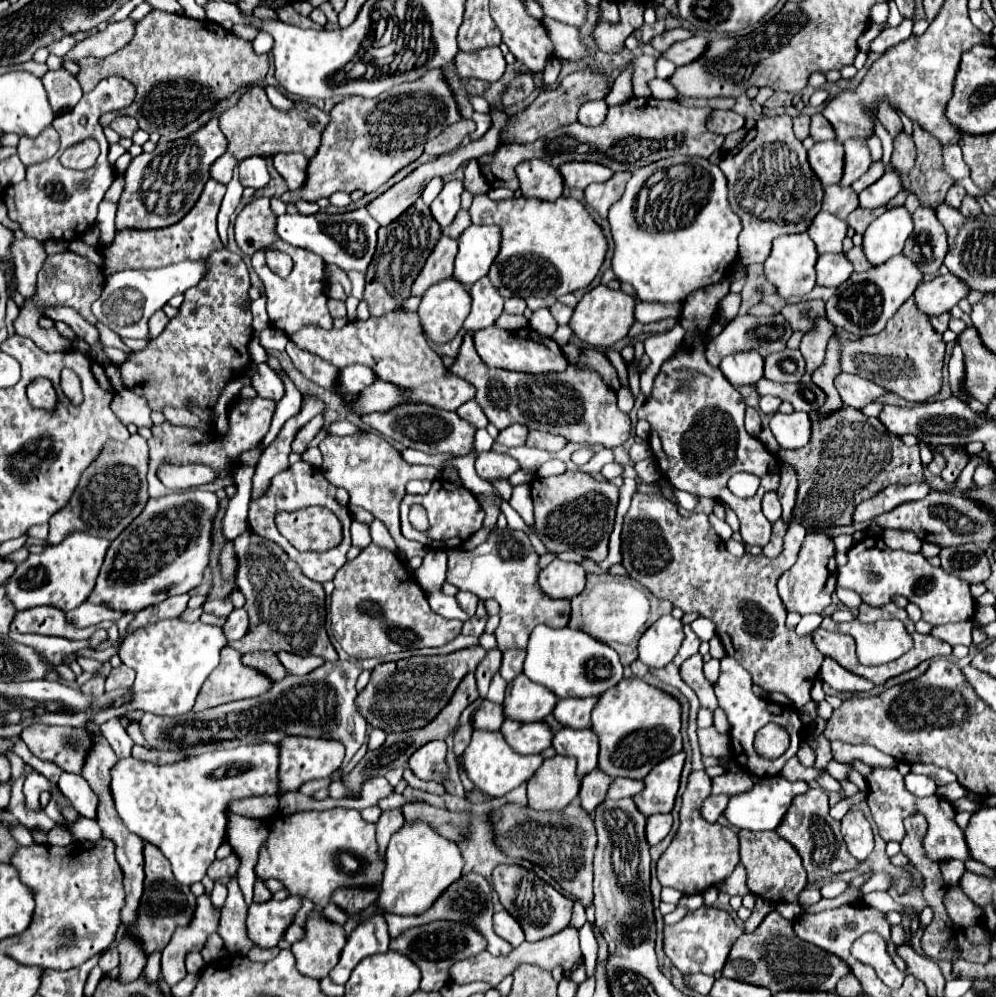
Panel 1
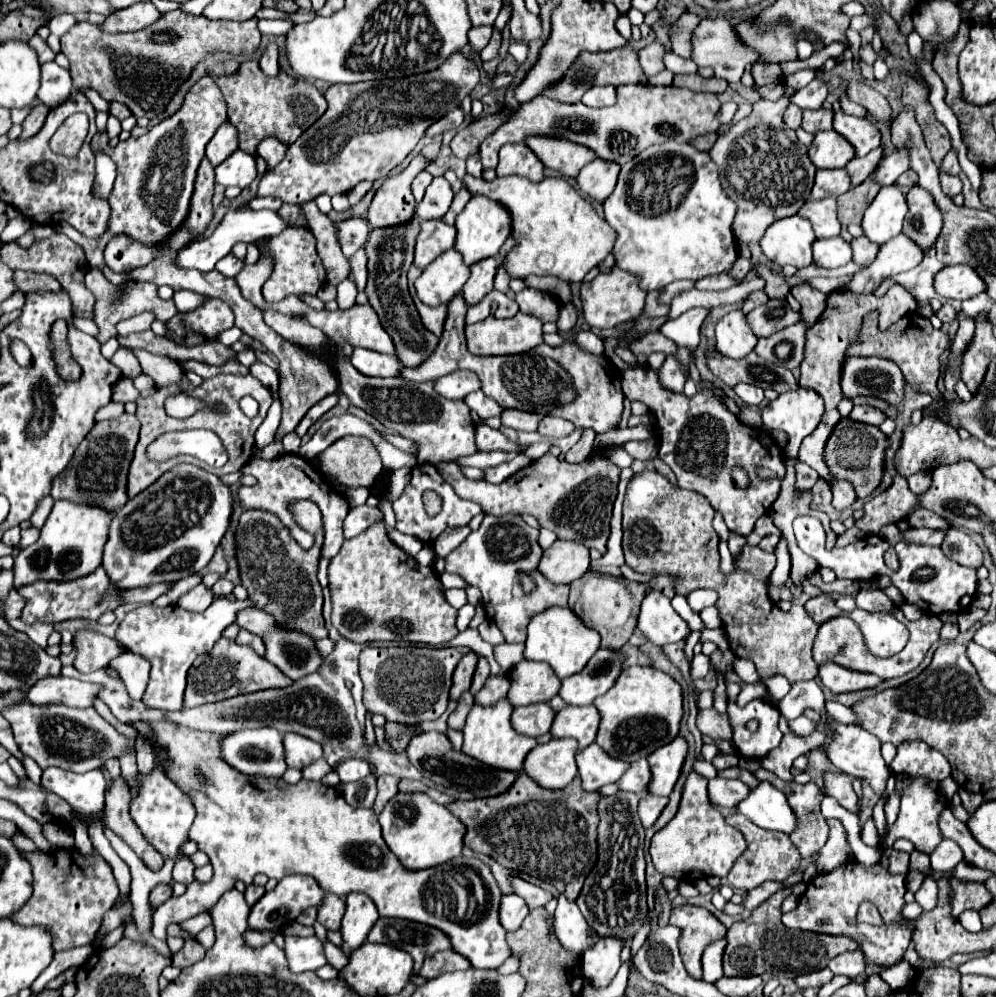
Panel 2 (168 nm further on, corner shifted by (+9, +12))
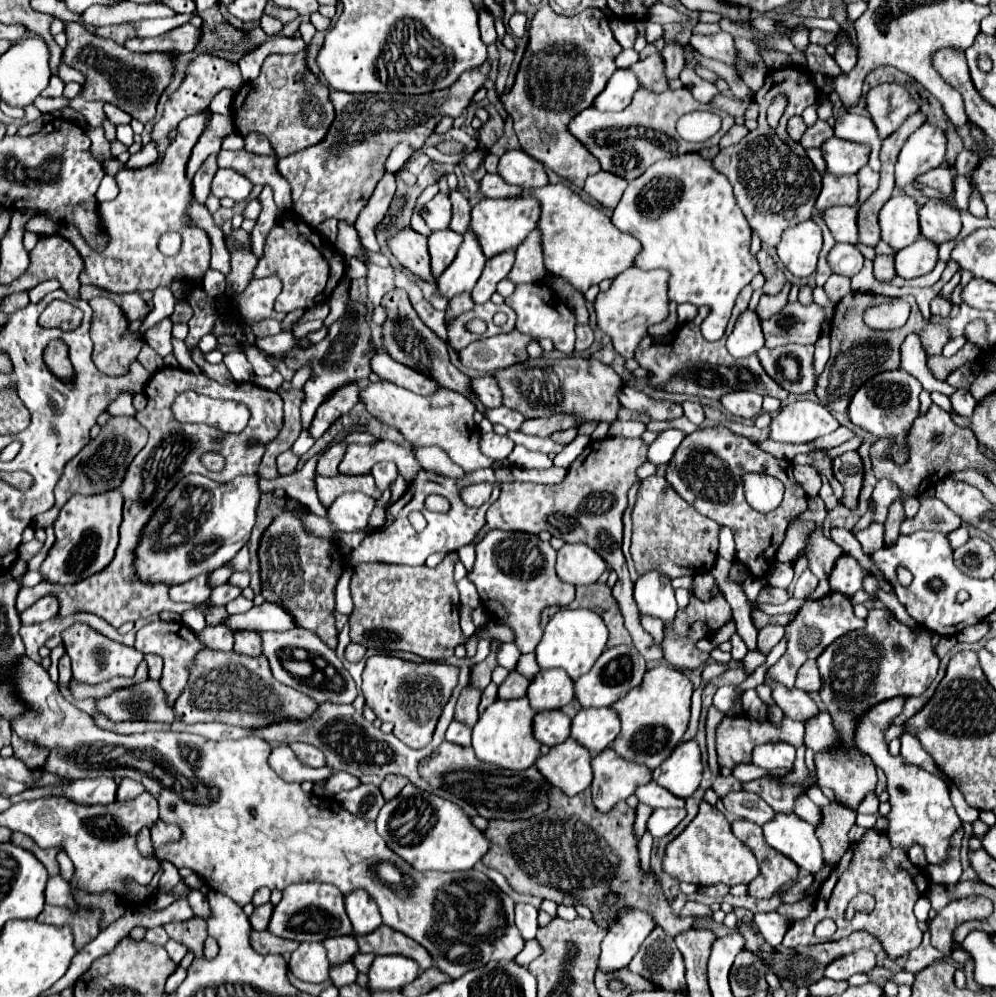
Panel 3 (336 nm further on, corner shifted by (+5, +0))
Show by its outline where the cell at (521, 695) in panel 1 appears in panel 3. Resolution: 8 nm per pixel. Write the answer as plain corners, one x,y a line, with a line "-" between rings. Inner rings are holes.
542,669
528,687
528,699
536,711
562,709
574,699
574,681
562,669

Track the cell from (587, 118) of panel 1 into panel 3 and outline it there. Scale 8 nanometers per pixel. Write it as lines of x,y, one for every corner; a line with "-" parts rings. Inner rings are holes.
618,69
610,77
606,89
596,97
594,105
600,111
622,111
630,105
632,95
638,91
638,87
638,77
630,69

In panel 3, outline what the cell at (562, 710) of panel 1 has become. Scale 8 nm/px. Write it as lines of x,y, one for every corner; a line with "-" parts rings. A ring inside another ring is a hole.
614,645
606,649
594,667
580,679
576,679
576,699
582,707
610,707
618,699
622,699
630,689
642,683
646,673
646,661
634,645

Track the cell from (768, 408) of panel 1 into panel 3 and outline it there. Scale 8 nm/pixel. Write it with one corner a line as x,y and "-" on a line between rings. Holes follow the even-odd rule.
732,391
720,397
720,403
738,419
754,419
762,413
762,397
752,391

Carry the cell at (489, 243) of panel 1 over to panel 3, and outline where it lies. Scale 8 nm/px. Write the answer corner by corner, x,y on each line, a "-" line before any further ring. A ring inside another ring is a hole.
532,195
520,197
498,197
498,199
482,199
472,207
472,229
480,239
486,257
494,257
496,253
504,253
512,247
518,247
530,231
536,229
540,221
540,203

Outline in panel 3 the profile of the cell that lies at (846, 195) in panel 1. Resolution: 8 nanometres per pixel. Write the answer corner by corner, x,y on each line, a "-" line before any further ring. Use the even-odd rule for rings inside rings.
832,173
824,175
816,209
828,209
834,205
856,205
856,203
858,203
856,175
842,175
842,177
836,177

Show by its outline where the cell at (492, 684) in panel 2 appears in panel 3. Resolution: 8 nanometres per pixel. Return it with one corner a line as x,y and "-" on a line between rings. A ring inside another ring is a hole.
512,671
504,685
500,685
498,689
498,697
500,699
518,699
518,697
524,697
526,691
528,691
528,685
530,685
530,679
526,679
524,675
520,675
518,671

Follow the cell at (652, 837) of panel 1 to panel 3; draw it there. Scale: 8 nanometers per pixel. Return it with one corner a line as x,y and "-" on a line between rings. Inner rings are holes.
654,809
648,819
648,831
654,839
668,835
682,819
686,817
686,809

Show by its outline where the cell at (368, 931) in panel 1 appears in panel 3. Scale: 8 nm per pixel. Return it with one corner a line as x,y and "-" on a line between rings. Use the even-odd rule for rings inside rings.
356,889
344,895
344,903
356,933
372,933
372,929
378,929
382,925
378,905
364,889

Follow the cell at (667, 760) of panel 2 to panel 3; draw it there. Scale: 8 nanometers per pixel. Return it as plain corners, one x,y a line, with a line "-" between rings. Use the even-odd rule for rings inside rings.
686,741
674,749
664,765
654,769
654,781
676,793
676,797
688,799
702,781
700,747
696,741

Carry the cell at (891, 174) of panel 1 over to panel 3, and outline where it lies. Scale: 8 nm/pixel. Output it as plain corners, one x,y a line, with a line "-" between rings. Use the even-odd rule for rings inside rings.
924,123
904,143
896,163
896,187
910,185
918,175
946,163
946,135
938,125

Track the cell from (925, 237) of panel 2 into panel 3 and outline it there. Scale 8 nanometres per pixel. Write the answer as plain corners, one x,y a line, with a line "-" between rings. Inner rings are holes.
928,201
920,209
920,229
922,235
934,243
946,243
958,237
962,231
960,211
944,201

